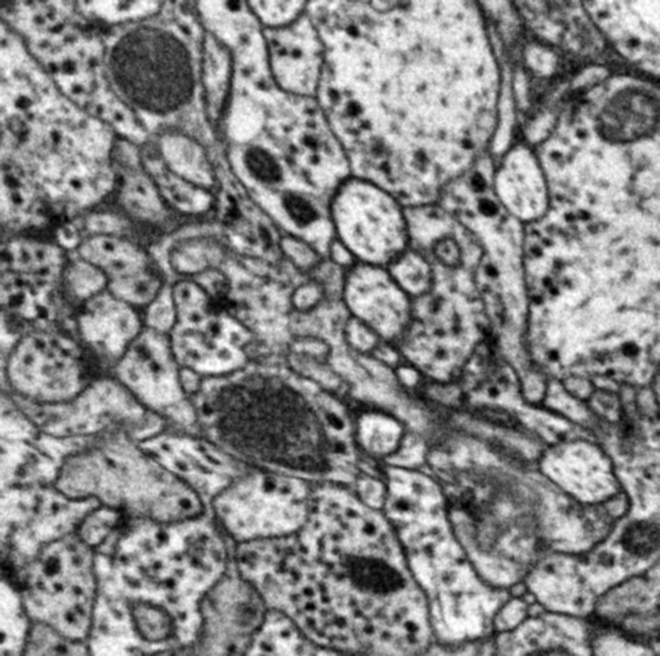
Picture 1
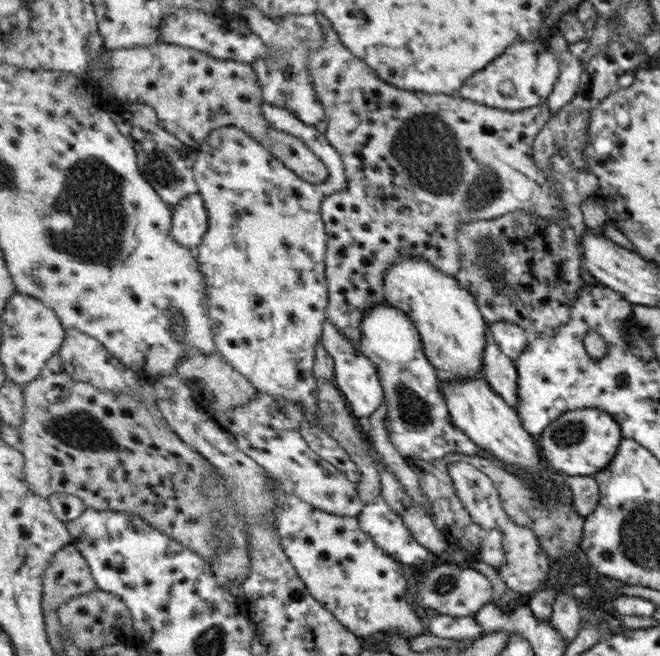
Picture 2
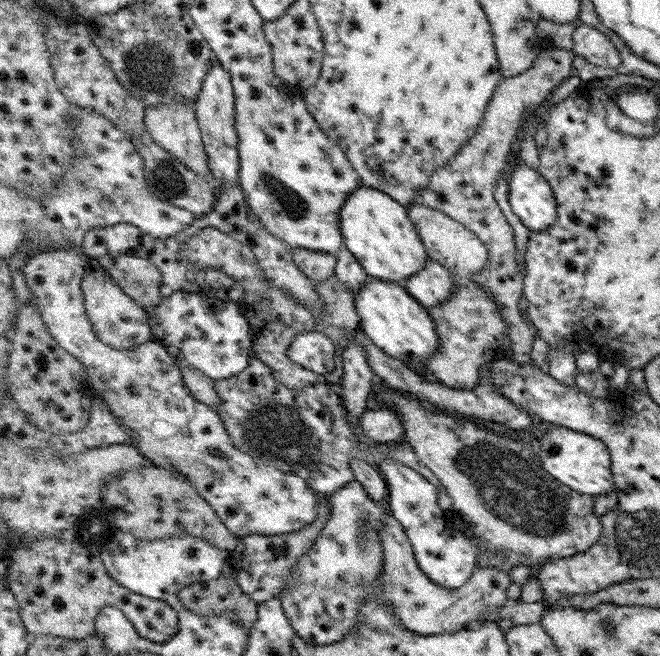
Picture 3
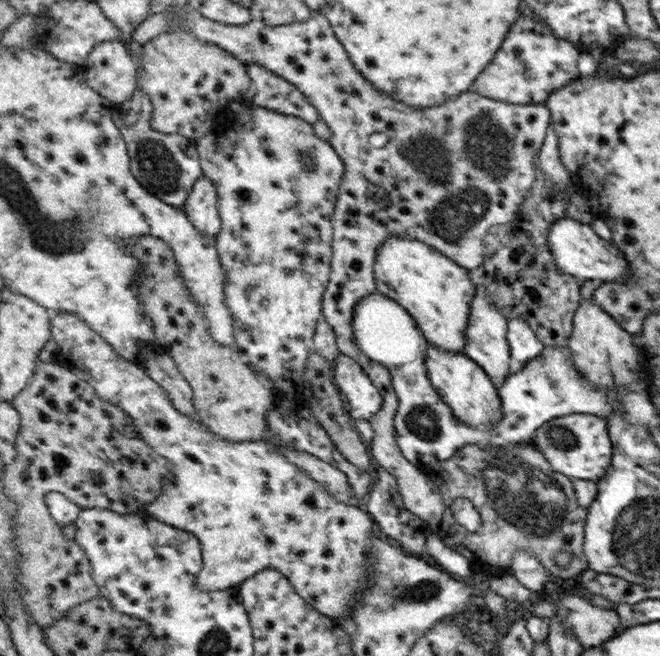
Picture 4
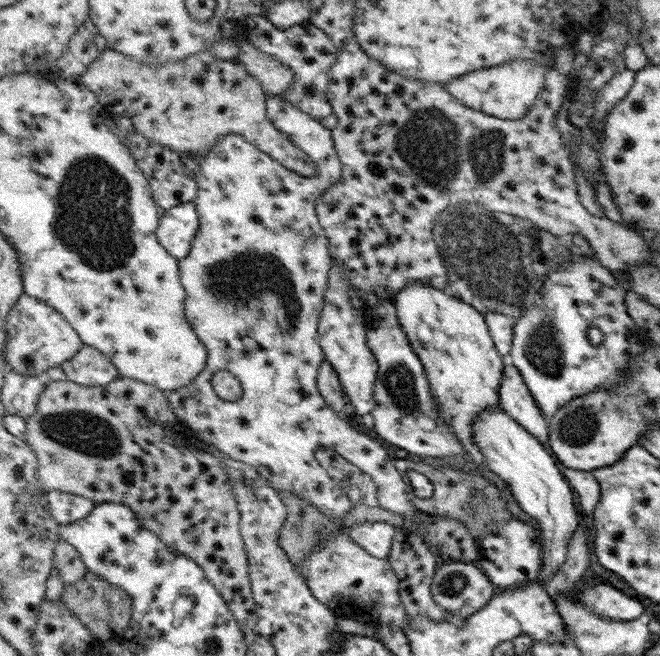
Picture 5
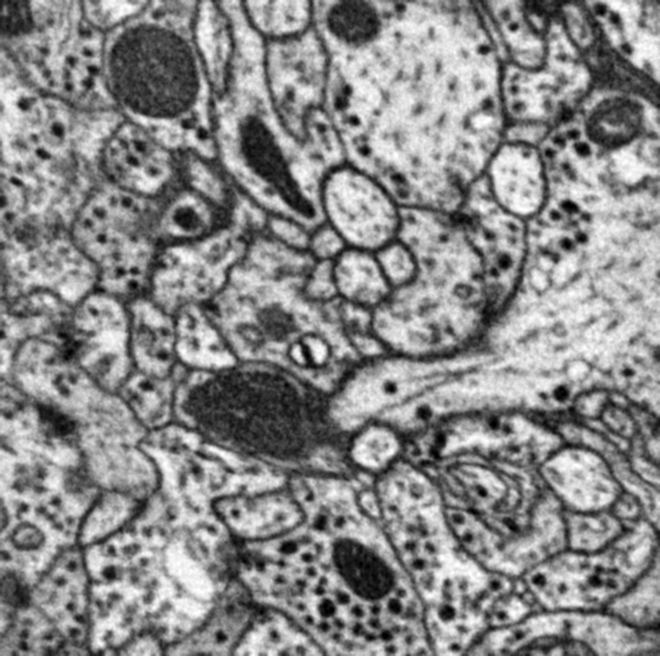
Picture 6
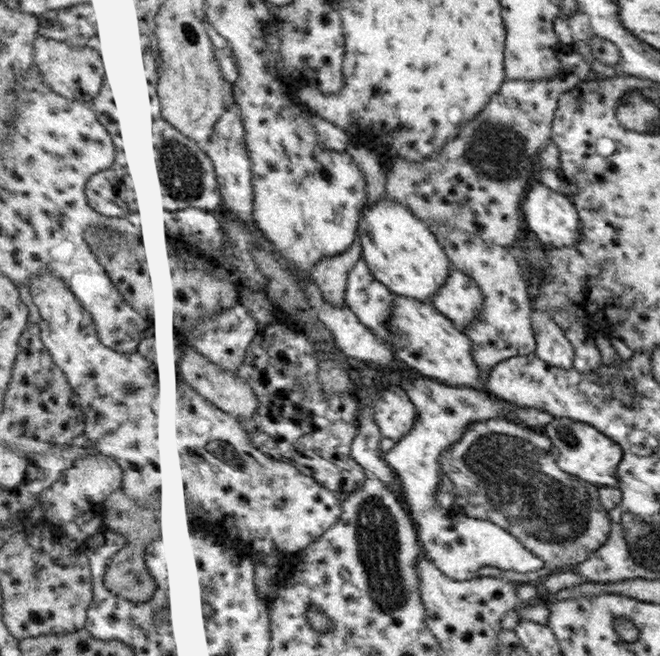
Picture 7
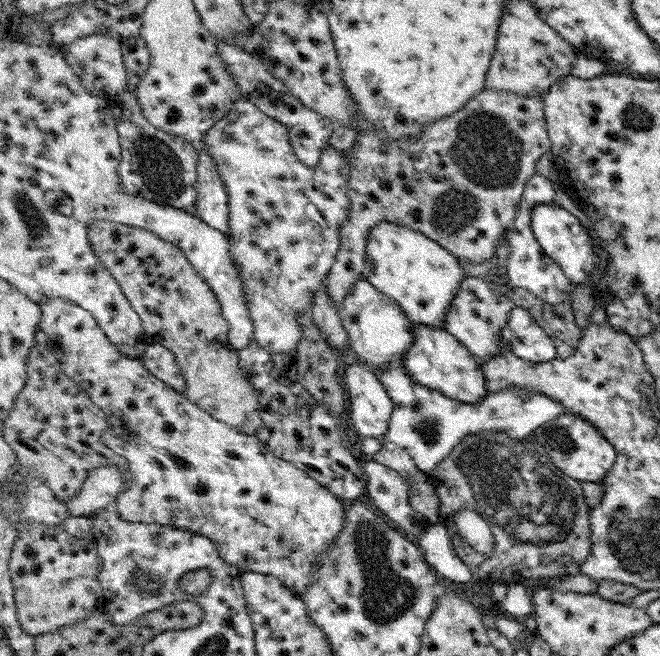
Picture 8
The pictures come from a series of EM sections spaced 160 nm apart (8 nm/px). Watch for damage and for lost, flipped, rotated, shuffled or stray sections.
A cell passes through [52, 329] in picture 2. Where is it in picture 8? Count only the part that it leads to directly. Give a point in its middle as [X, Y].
[16, 318]

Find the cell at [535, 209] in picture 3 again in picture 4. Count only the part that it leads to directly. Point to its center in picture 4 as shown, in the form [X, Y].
[577, 249]

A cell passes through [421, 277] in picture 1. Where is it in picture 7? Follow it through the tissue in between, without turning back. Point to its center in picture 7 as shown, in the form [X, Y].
[462, 302]

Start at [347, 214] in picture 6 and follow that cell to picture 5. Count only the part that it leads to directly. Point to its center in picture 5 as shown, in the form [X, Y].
[465, 370]

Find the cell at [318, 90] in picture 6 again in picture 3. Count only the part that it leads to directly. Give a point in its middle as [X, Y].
[298, 44]

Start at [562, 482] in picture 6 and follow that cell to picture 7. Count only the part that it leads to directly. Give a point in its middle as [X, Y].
[584, 451]

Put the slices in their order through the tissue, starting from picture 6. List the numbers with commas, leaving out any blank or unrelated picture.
6, 1, 3, 7, 8, 4, 2, 5

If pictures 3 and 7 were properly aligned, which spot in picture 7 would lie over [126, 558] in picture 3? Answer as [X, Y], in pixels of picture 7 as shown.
[111, 560]

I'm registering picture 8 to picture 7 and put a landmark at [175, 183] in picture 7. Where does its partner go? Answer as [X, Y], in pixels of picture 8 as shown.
[162, 185]

